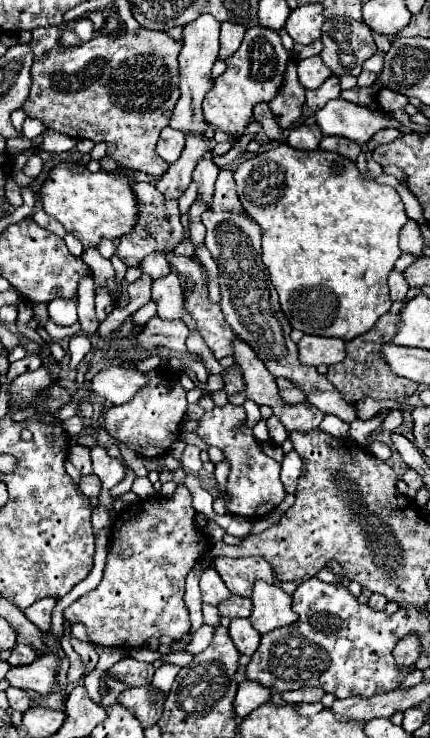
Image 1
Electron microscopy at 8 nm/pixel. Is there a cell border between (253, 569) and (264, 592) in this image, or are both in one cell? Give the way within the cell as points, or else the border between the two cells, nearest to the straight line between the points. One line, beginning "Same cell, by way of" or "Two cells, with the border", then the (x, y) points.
Two cells, with the border (251, 598), (251, 590), (253, 590), (254, 583), (258, 579), (264, 580), (266, 581), (266, 583), (275, 583)

